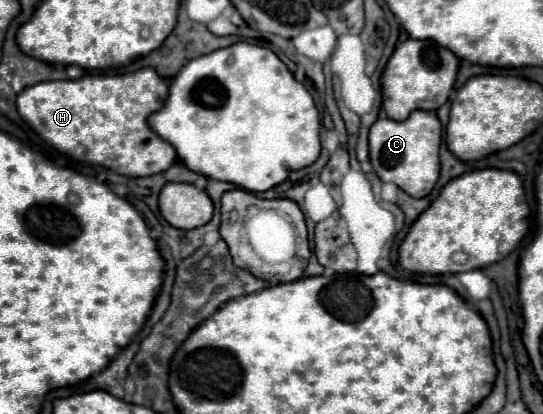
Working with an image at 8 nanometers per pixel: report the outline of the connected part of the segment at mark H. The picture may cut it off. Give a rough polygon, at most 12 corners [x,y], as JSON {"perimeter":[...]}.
{"perimeter":[[145,67],[23,89],[51,147],[127,177],[177,151],[147,123],[169,97]]}

